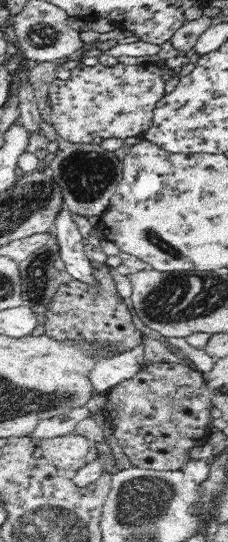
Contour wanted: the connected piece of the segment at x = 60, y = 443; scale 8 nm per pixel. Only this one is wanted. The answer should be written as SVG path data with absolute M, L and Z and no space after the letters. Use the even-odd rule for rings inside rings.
M70 435L44 439L40 442L44 450L43 460L56 467L79 470L88 464L87 452L90 444L83 435Z

